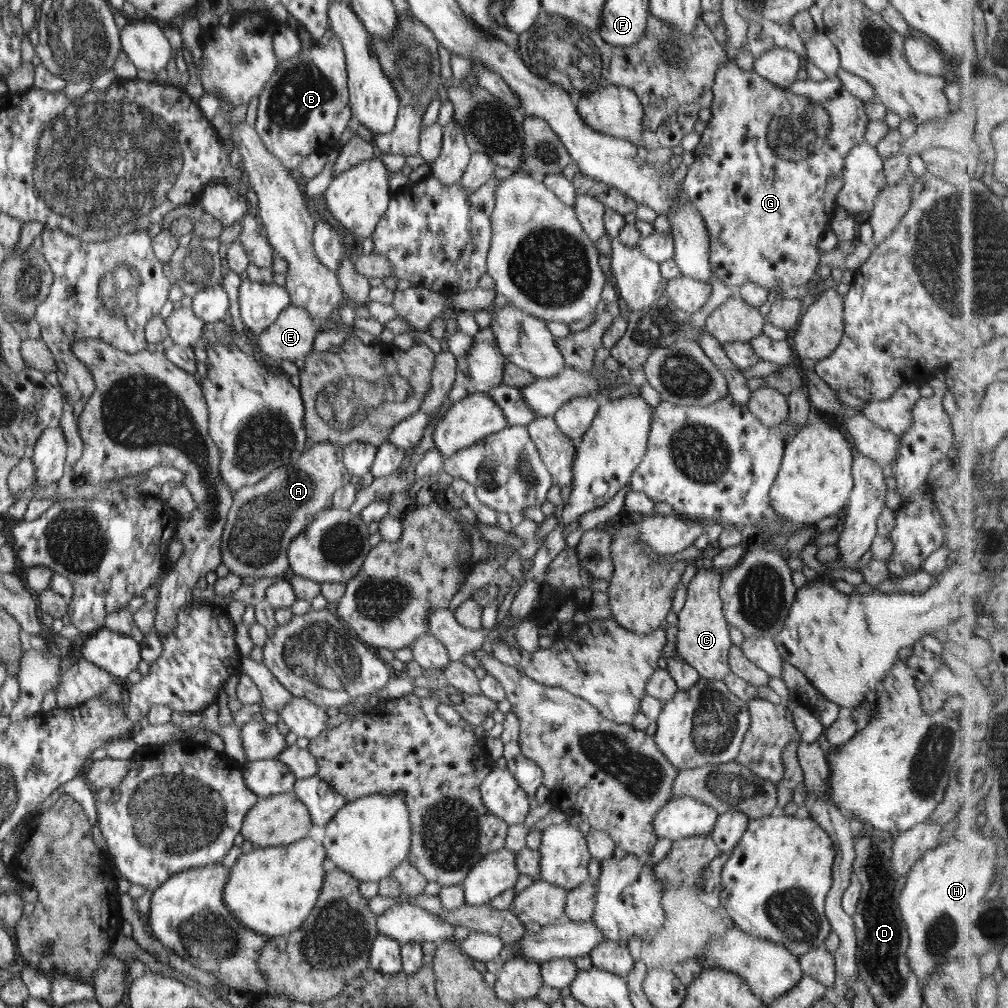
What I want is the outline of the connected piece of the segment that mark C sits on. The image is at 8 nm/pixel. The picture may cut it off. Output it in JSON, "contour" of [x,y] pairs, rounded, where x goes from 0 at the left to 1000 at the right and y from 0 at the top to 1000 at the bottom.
{"contour":[[[708,563],[690,566],[682,583],[680,600],[672,609],[671,646],[688,664],[691,665],[694,672],[699,674],[714,675],[725,667],[723,645],[726,639],[722,618],[716,605],[717,597],[713,590],[718,567]]]}

